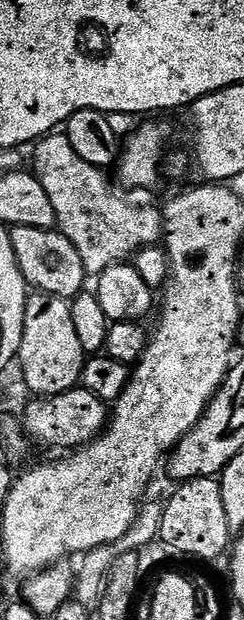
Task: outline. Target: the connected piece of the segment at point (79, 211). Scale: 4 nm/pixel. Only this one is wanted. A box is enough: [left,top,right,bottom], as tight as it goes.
[31,132,162,276]

